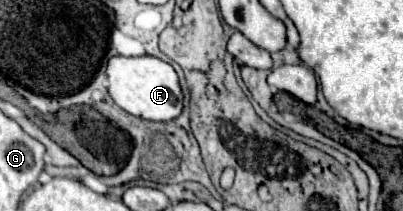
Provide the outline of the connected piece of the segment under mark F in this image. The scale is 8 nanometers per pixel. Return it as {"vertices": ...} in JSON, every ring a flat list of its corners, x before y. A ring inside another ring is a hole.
{"vertices":[[112,56,106,66,106,76,108,76,110,98,132,116,144,120,168,122,182,112,182,92,180,92,178,76,168,62,156,56,136,56,136,58]]}

